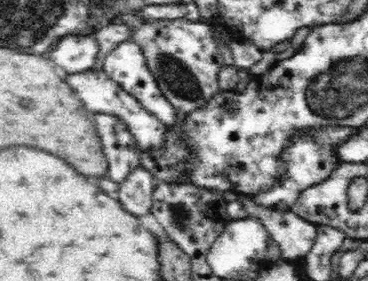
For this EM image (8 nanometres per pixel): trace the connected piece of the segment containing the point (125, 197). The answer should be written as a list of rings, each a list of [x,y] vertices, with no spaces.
[[[141,168],[133,171],[119,187],[119,203],[123,209],[135,213],[135,217],[145,217],[152,213],[153,181],[154,178],[147,171]]]

